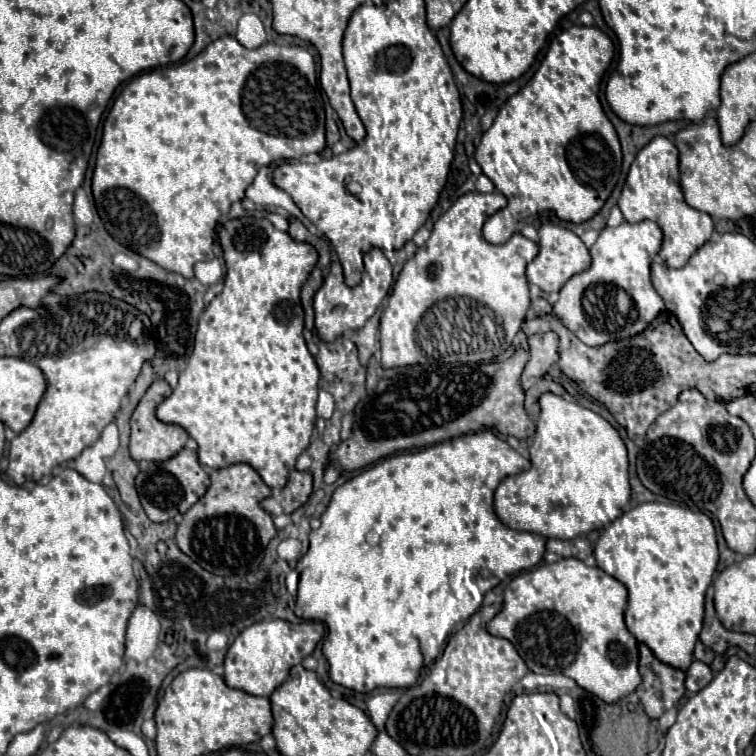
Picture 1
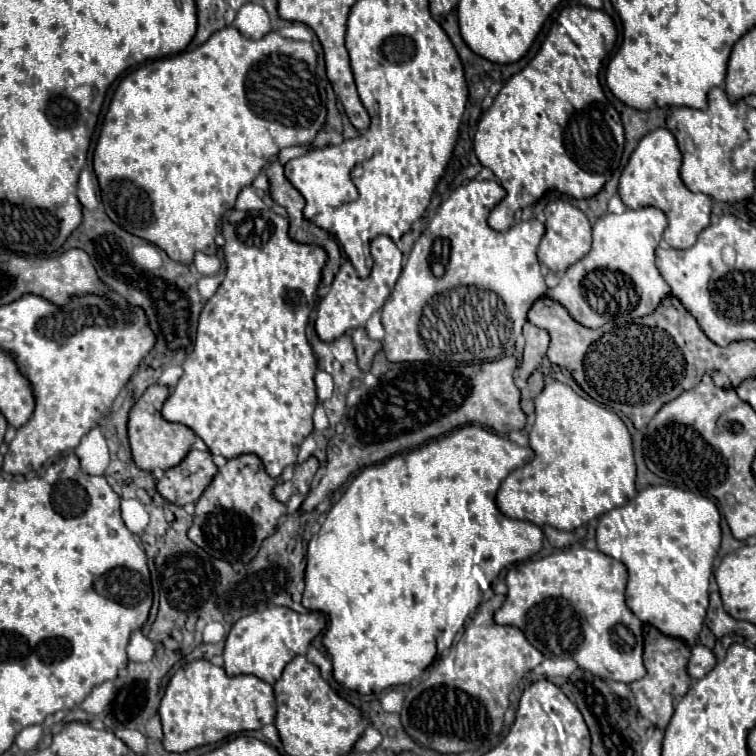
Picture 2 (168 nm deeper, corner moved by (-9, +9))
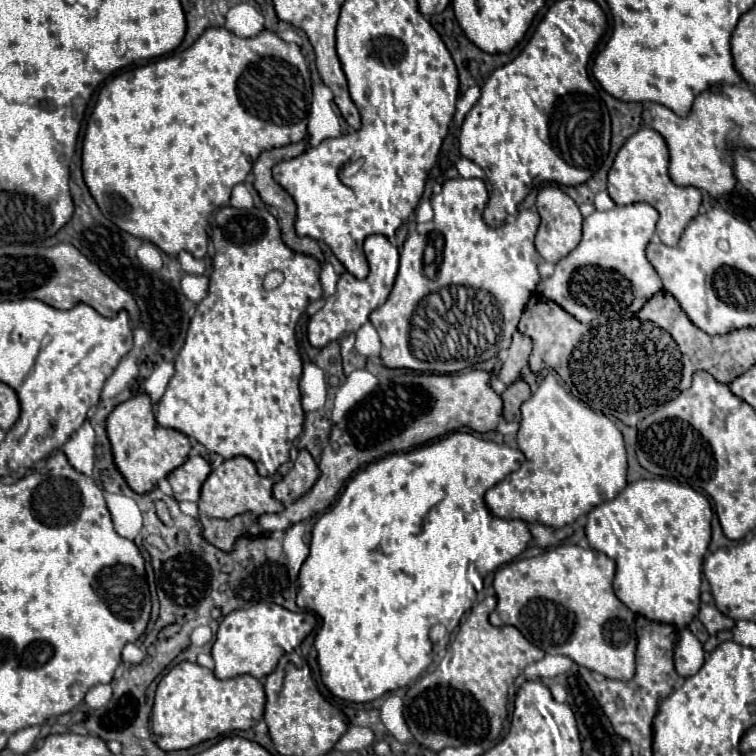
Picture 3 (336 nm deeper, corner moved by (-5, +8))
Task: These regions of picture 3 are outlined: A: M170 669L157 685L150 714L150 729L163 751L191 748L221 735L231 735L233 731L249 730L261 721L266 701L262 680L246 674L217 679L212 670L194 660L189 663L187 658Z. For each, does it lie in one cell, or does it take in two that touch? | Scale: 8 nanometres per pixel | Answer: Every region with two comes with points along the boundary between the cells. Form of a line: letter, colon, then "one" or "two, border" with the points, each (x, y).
A: one

